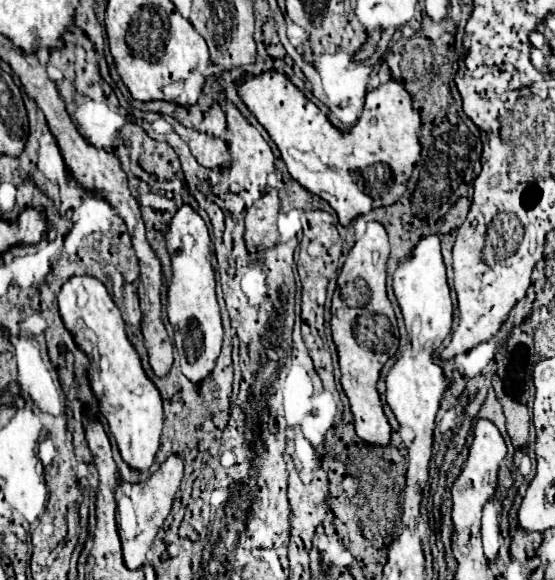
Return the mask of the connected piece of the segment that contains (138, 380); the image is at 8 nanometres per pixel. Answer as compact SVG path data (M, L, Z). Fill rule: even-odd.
M90 275L68 279L62 285L58 303L60 303L60 316L69 331L82 330L84 338L93 344L96 335L98 353L90 361L88 371L90 387L100 403L102 415L108 419L110 431L116 437L122 459L134 469L148 469L154 463L154 455L160 445L160 431L164 423L162 399L152 379L144 373L134 345L128 341L126 323L120 315L120 309L112 301L108 289L96 277ZM68 321L75 322L70 324L75 325L75 328L69 327Z

